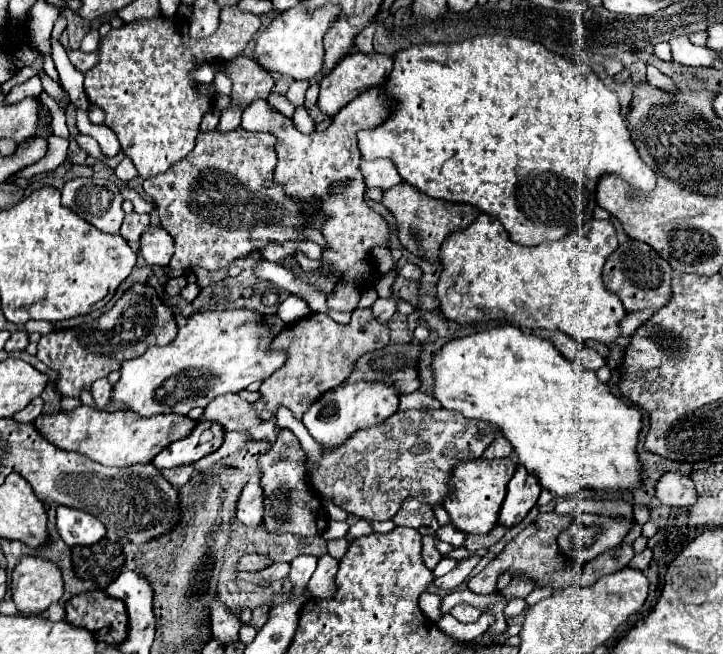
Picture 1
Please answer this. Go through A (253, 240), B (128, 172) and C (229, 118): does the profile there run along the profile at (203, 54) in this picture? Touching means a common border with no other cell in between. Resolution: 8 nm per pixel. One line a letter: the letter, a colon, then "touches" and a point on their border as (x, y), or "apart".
A: touches (178, 161)
B: touches (133, 163)
C: touches (231, 58)

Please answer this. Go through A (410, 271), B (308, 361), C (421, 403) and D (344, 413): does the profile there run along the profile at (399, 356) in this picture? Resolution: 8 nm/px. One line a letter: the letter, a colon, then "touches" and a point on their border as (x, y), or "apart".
A: apart
B: touches (359, 358)
C: touches (408, 393)
D: touches (374, 381)

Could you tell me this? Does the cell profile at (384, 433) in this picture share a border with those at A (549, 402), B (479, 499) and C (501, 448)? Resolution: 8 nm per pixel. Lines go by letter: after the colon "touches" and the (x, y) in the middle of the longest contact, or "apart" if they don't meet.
A: touches (471, 418)
B: touches (452, 469)
C: touches (489, 444)

